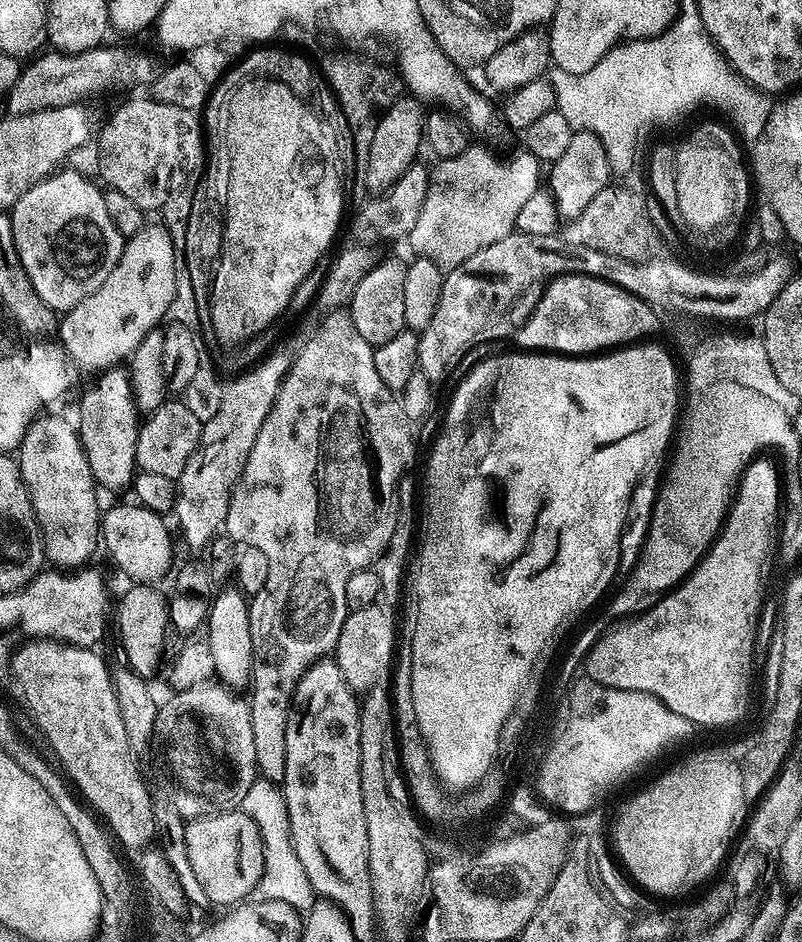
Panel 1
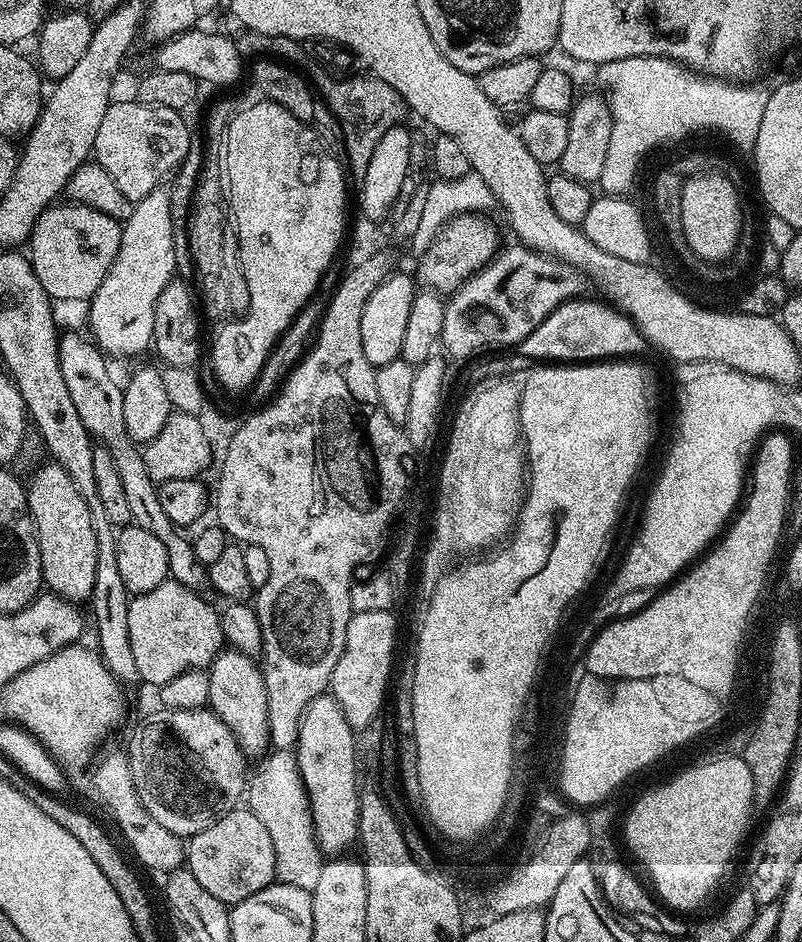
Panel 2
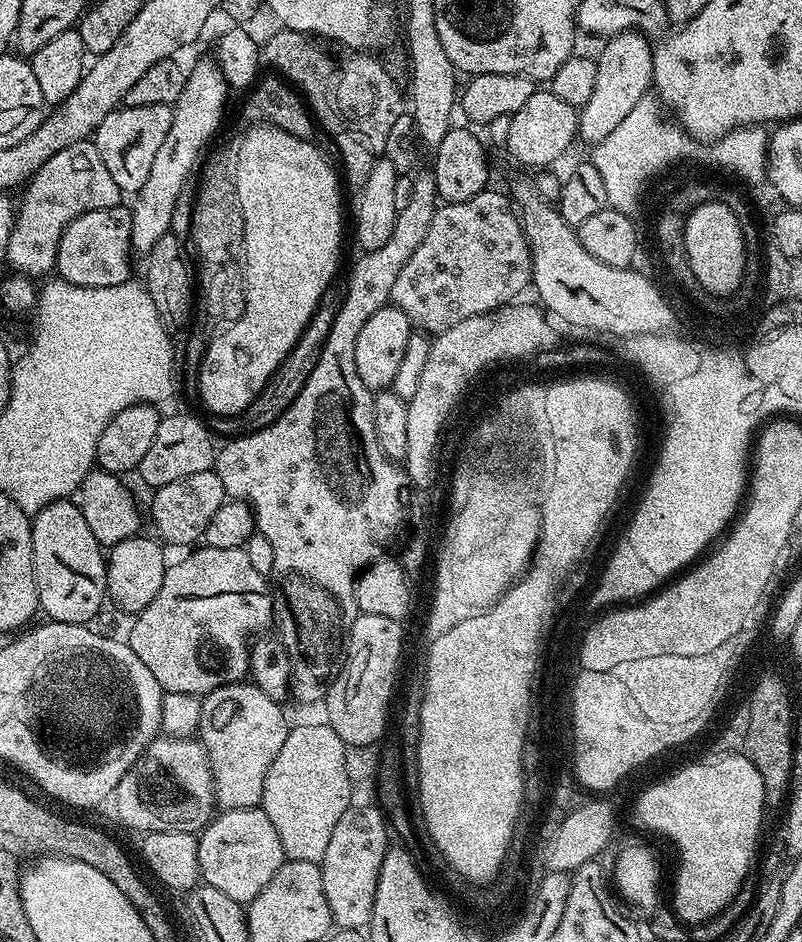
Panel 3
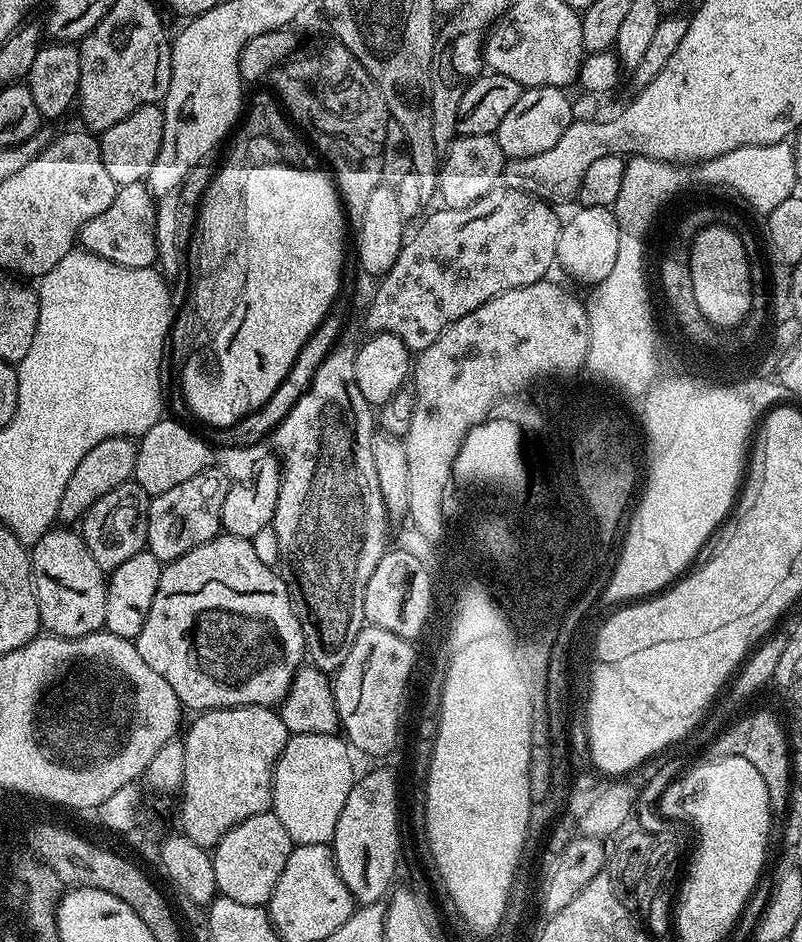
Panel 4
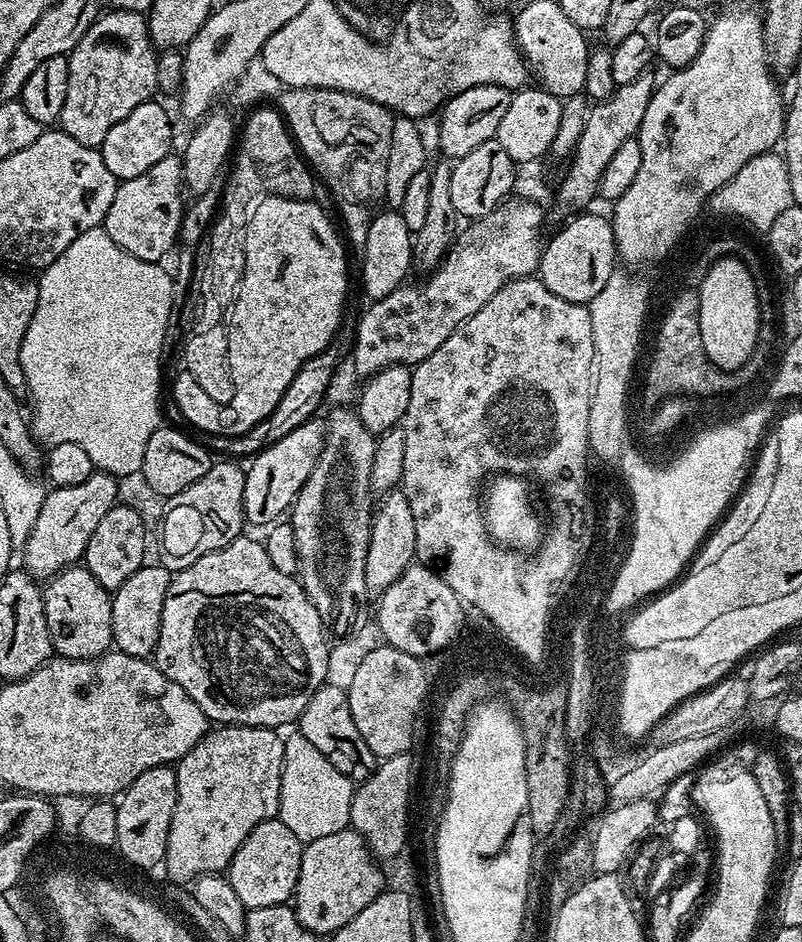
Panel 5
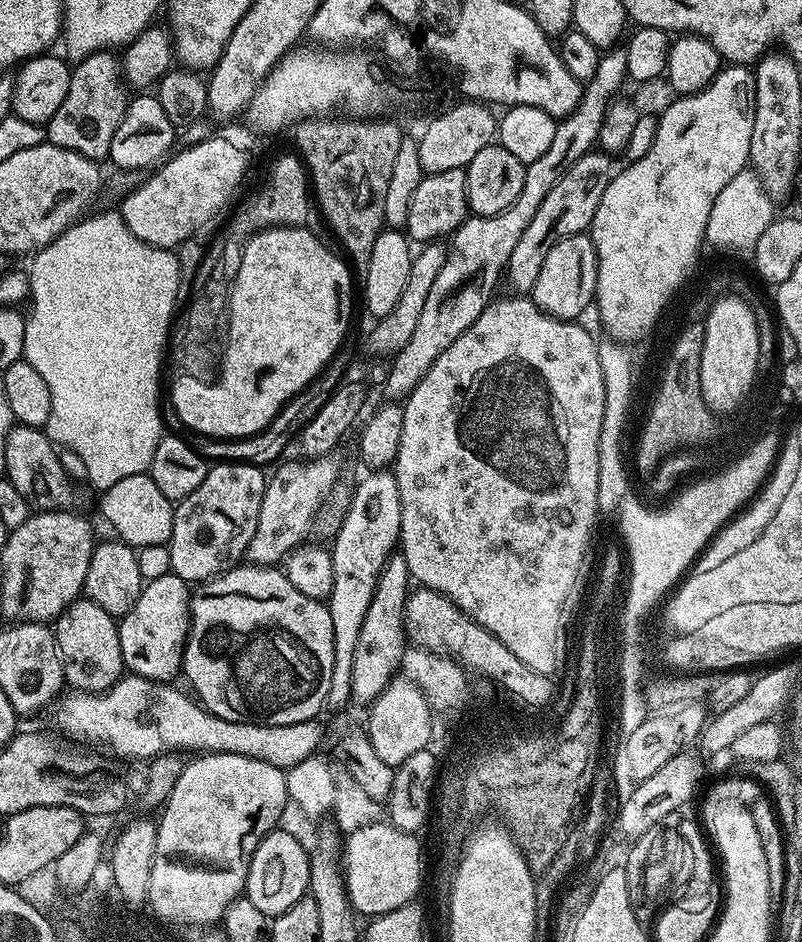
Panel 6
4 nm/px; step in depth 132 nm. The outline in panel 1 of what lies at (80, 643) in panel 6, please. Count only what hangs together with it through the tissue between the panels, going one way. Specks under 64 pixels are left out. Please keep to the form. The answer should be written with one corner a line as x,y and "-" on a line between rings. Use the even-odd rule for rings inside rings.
41,415
28,427
28,433
24,435
24,440
18,449
18,463
24,485
28,488
36,511
36,520
40,523
40,535
44,537
44,554
47,563
60,570
76,570
91,561
88,559
91,558
92,551
101,543
102,507
100,508
100,500
96,497
98,485
90,468
90,462
86,460
79,431
74,427
73,421
71,424
60,416
48,415

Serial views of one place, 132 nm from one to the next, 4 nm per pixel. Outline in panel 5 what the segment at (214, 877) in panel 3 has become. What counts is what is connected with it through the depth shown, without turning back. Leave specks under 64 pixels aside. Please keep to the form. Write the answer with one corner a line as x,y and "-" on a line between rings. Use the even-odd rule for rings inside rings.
279,818
264,820
254,826
246,842
238,846
226,869
230,886
234,886
234,894
242,898
245,909
288,904
296,890
303,853
300,839
292,833
290,826
286,826

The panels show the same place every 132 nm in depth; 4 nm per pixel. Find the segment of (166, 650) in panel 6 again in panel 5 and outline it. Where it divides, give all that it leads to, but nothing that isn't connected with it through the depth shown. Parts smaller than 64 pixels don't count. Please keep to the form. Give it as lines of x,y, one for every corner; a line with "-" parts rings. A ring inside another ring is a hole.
148,562
143,568
130,574
130,578
126,578
126,582
122,582
120,588
115,589
112,596
112,643
115,651
145,658
151,657
155,653
162,622
162,602
166,598
166,590
170,586
172,578
173,573
169,572
163,563

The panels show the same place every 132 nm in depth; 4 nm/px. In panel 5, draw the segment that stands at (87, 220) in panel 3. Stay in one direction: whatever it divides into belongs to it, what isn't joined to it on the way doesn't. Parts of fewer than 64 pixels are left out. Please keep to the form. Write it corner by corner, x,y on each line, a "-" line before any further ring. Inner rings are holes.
170,154
162,158
162,162
154,162
146,174
138,174
138,178
119,181
116,185
114,202
110,202
110,210
106,210
106,218
102,225
104,231
122,246
134,258
142,258
146,262
160,262
177,247
180,239
180,224
186,209
186,189
184,184
181,157

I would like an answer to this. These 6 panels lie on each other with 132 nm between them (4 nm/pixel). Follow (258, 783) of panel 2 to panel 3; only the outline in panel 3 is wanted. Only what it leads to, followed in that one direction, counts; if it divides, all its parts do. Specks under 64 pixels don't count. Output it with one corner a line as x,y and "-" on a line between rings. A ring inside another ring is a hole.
327,722
300,724
289,731
278,758
270,766
264,783
262,807
274,822
282,850
288,860
319,862
329,845
338,818
351,802
346,774
346,746

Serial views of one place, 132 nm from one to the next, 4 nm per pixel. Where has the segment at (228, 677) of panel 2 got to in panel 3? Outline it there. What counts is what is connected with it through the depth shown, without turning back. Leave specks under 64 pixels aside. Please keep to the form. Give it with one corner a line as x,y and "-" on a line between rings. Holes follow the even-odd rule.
251,682
223,684
203,697
198,739
212,767
216,803
221,809
254,808
263,801
266,774
290,731
280,708

